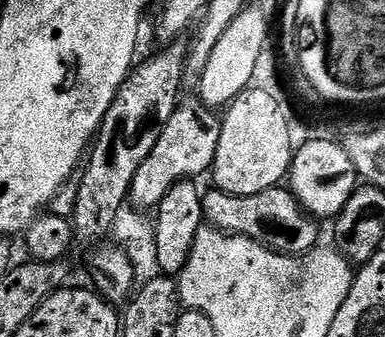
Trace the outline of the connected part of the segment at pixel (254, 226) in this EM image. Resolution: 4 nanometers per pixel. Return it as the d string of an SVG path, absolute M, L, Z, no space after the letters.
M287 185L271 186L254 196L227 194L215 188L209 190L204 194L204 217L209 227L260 242L279 254L304 256L313 249L311 246L320 234L317 219L305 210Z

